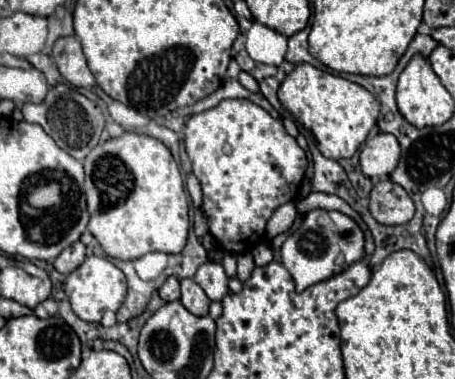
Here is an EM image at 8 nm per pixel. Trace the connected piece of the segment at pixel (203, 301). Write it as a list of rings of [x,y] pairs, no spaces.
[[[180,280],[182,286],[182,298],[180,302],[196,316],[206,316],[208,314],[208,306],[210,306],[210,298],[204,294],[204,290],[194,282],[194,280]]]

